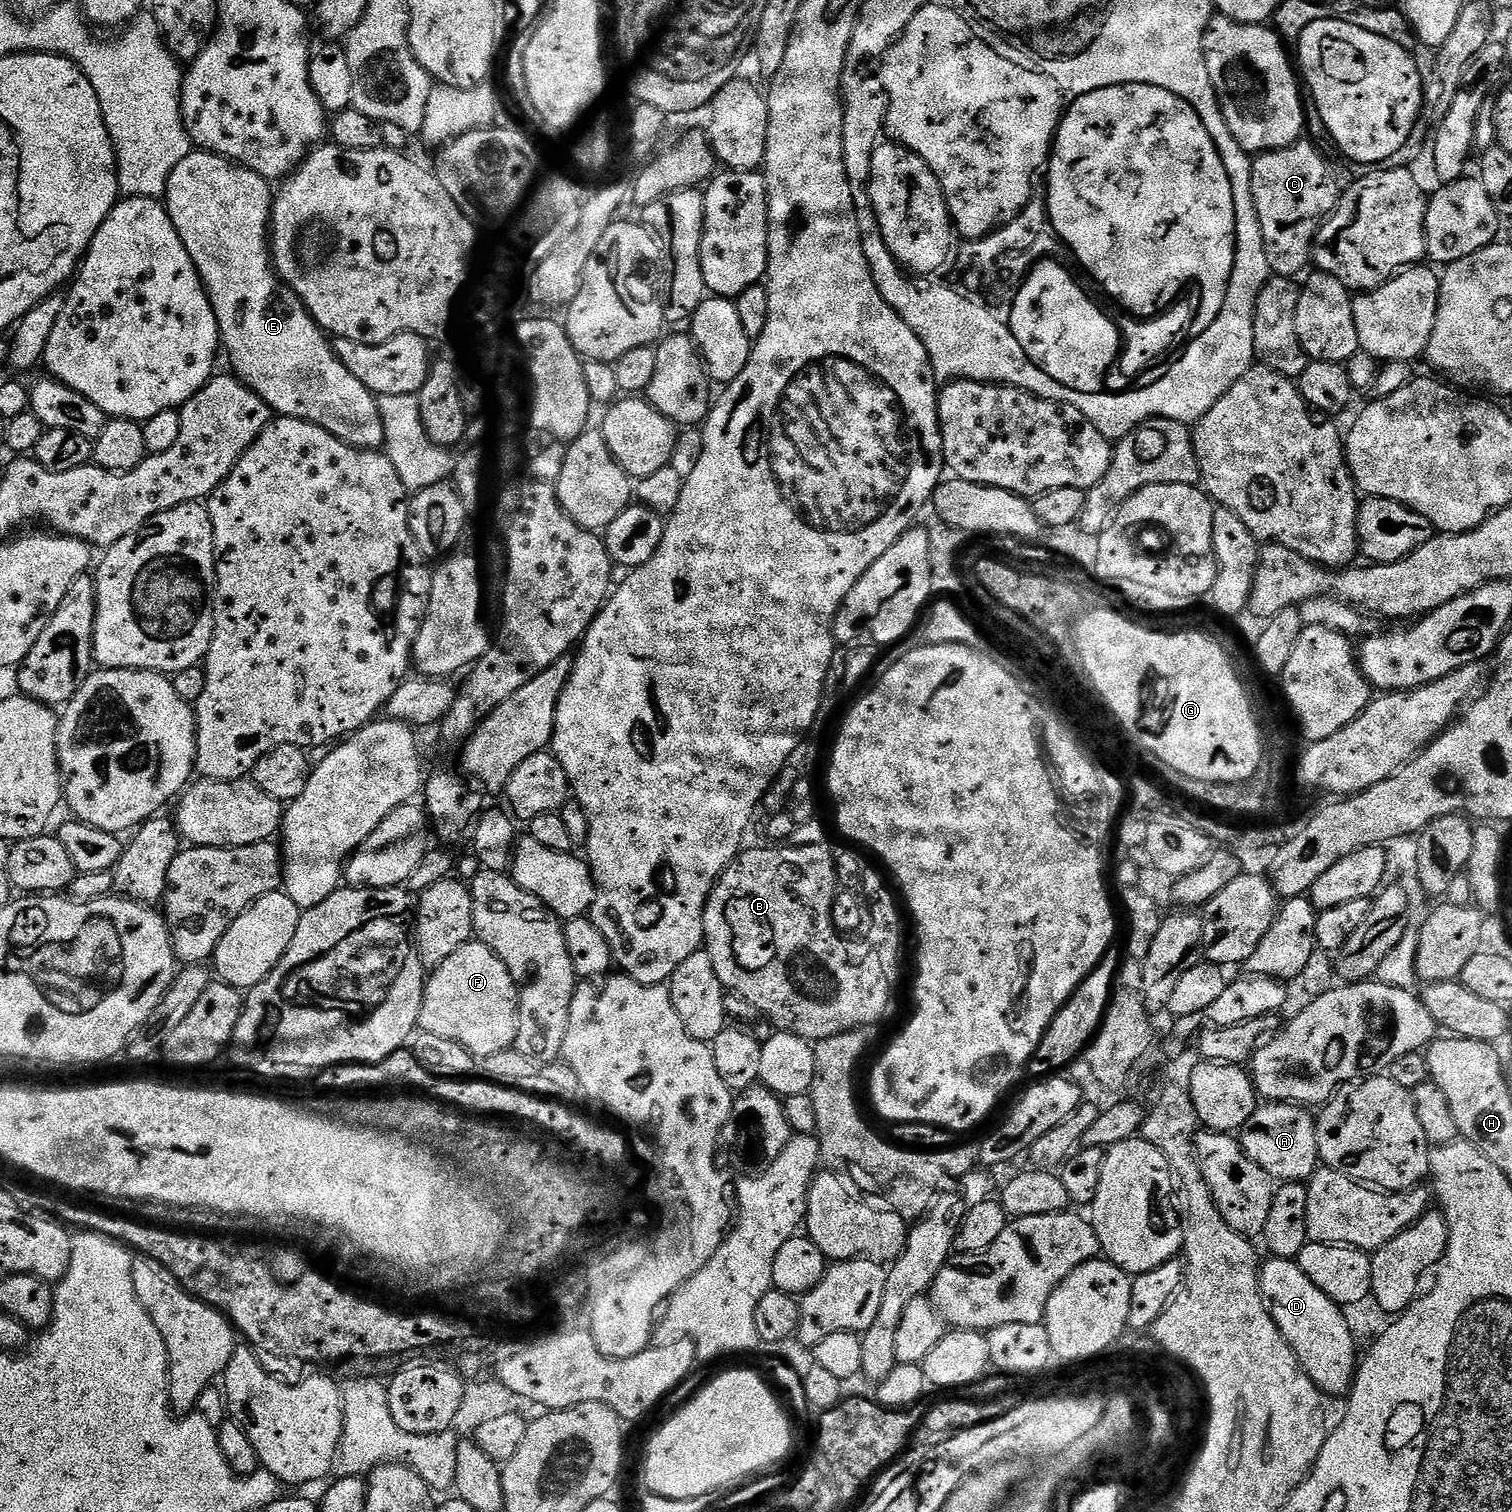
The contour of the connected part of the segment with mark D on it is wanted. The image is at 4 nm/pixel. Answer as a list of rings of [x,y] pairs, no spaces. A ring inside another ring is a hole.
[[[1265,1259],[1260,1269],[1260,1293],[1264,1303],[1270,1306],[1272,1321],[1278,1326],[1284,1341],[1294,1350],[1304,1373],[1325,1397],[1343,1397],[1356,1379],[1358,1342],[1350,1334],[1341,1305],[1326,1298],[1326,1294],[1310,1282],[1295,1259]]]

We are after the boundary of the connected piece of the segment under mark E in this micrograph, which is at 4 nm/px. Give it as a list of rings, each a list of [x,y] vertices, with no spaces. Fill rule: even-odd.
[[[194,150],[186,158],[182,158],[182,162],[178,162],[178,166],[174,166],[174,170],[168,179],[168,189],[164,191],[162,197],[163,203],[168,209],[168,216],[174,222],[174,230],[178,230],[178,234],[198,270],[200,281],[208,289],[208,297],[212,303],[214,318],[220,327],[220,342],[223,351],[225,353],[228,351],[228,360],[232,363],[233,369],[231,368],[231,371],[237,380],[241,380],[250,390],[254,390],[258,394],[258,398],[265,400],[276,416],[289,416],[299,420],[308,420],[312,424],[322,426],[330,434],[334,434],[334,438],[338,438],[355,448],[383,449],[384,431],[381,426],[381,418],[377,414],[376,397],[372,395],[370,390],[366,390],[366,386],[362,386],[362,382],[358,382],[358,378],[354,378],[354,374],[350,374],[350,370],[346,370],[346,366],[336,356],[329,337],[318,327],[312,315],[304,309],[304,303],[289,288],[282,286],[282,281],[272,266],[270,221],[274,192],[273,189],[268,188],[271,188],[269,181],[263,180],[258,173],[252,172],[248,168],[241,168],[239,164],[226,159],[224,156],[215,156],[212,152]]]

